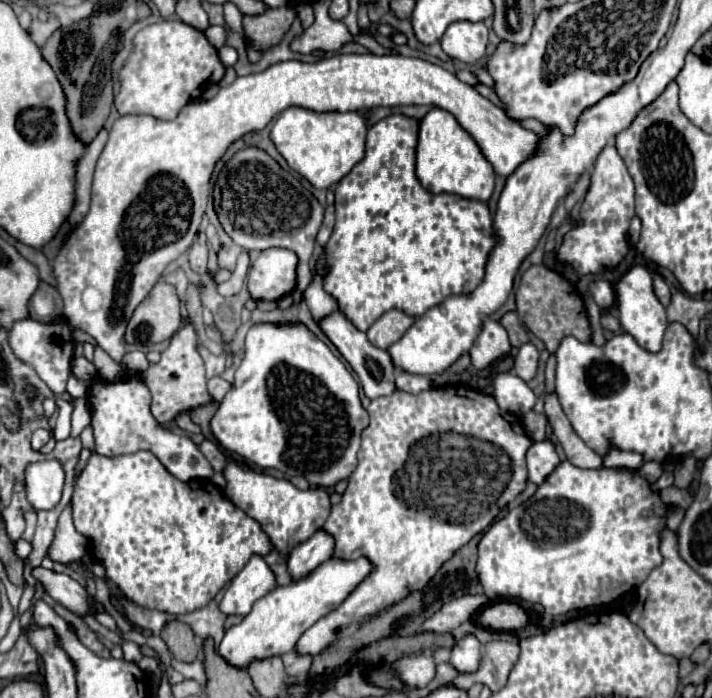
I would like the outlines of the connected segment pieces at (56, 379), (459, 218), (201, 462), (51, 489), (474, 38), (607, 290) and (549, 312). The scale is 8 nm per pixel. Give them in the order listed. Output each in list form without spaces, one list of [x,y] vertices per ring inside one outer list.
[[[32,319],[16,321],[8,333],[8,341],[14,353],[38,371],[38,375],[48,383],[54,395],[60,395],[62,391],[66,391],[66,379],[70,375],[70,361],[72,361],[72,351],[74,351],[70,325],[66,321],[60,321],[60,319],[52,323],[38,323]]]
[[[390,115],[378,121],[368,129],[364,159],[336,187],[336,225],[316,269],[330,267],[324,277],[324,289],[338,301],[340,311],[360,331],[368,331],[370,325],[390,309],[420,317],[450,295],[474,291],[482,283],[488,255],[498,243],[492,215],[484,201],[464,199],[452,193],[434,195],[418,183],[414,173],[416,141],[416,119]]]
[[[126,375],[120,381],[104,381],[98,377],[88,389],[88,403],[92,411],[92,433],[96,439],[96,453],[106,457],[130,455],[140,449],[150,451],[156,459],[180,481],[190,479],[210,479],[214,475],[210,463],[200,453],[200,449],[186,435],[174,435],[172,431],[160,427],[150,415],[150,389],[142,383],[140,375]]]
[[[58,461],[32,463],[26,469],[26,493],[34,509],[52,509],[58,505],[64,487],[64,469]]]
[[[456,21],[446,29],[444,37],[440,39],[440,45],[444,53],[452,59],[476,65],[486,55],[488,29],[484,23]]]
[[[594,281],[594,283],[590,283],[588,291],[592,293],[592,297],[594,297],[594,301],[598,303],[598,307],[604,309],[604,311],[610,309],[610,307],[614,305],[614,301],[616,301],[614,285],[608,283],[608,281]]]
[[[534,265],[522,275],[520,287],[516,291],[516,309],[504,313],[500,323],[508,331],[510,343],[512,339],[520,341],[520,343],[512,343],[512,347],[520,347],[526,341],[530,341],[526,337],[528,333],[534,333],[550,353],[558,349],[558,343],[562,343],[566,335],[574,335],[582,343],[592,341],[590,321],[588,321],[582,297],[562,275],[558,275],[556,271],[544,265]]]

